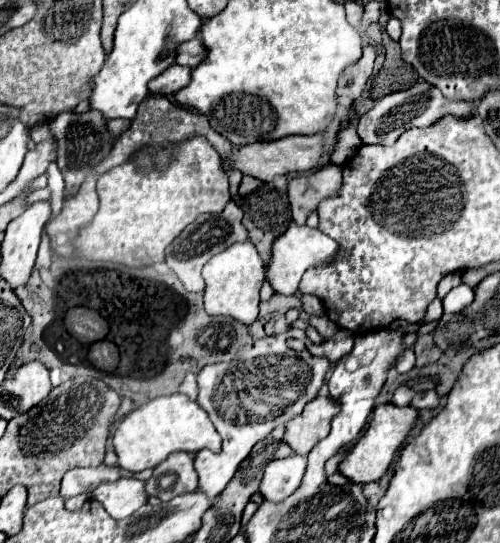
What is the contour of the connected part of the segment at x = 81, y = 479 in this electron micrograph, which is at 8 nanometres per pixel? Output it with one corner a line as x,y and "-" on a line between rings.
99,465
95,469
71,469
61,483
61,495
65,499
85,493
85,491
95,491
101,483
107,481
117,481
119,475
119,467
107,467
107,465

